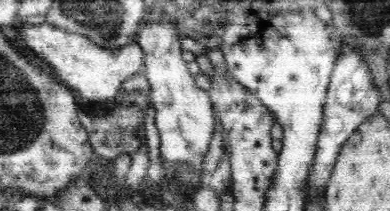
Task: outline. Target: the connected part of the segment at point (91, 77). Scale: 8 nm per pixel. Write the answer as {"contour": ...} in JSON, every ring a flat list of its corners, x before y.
{"contour":[[46,23,33,26,24,24,21,29,21,41,25,49,31,47,45,57,41,59,45,66,41,67,47,69,49,65,59,79,57,82,77,89,85,99,91,99,91,102,121,98,121,85,127,79,145,73,144,52,137,42,126,45,125,49,119,49,118,52,109,52,108,49,101,49,99,45,93,44,87,37,81,37]]}

